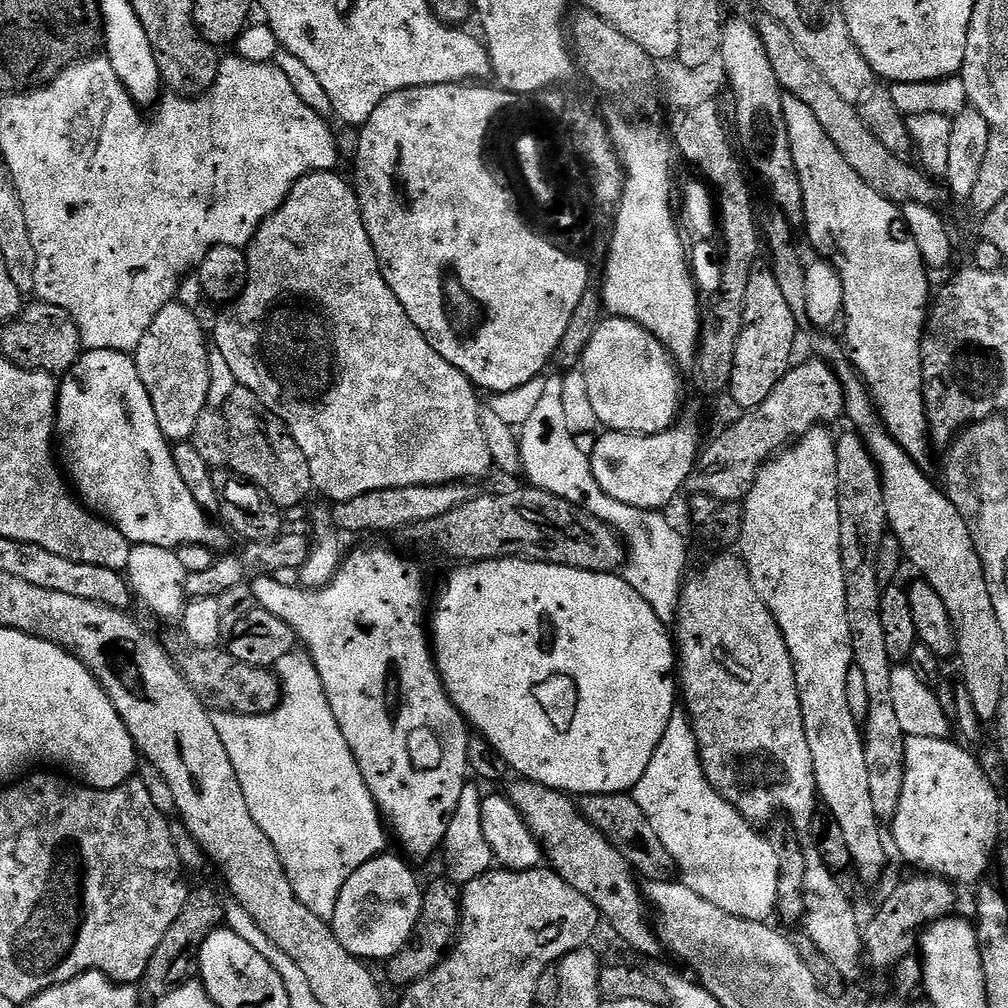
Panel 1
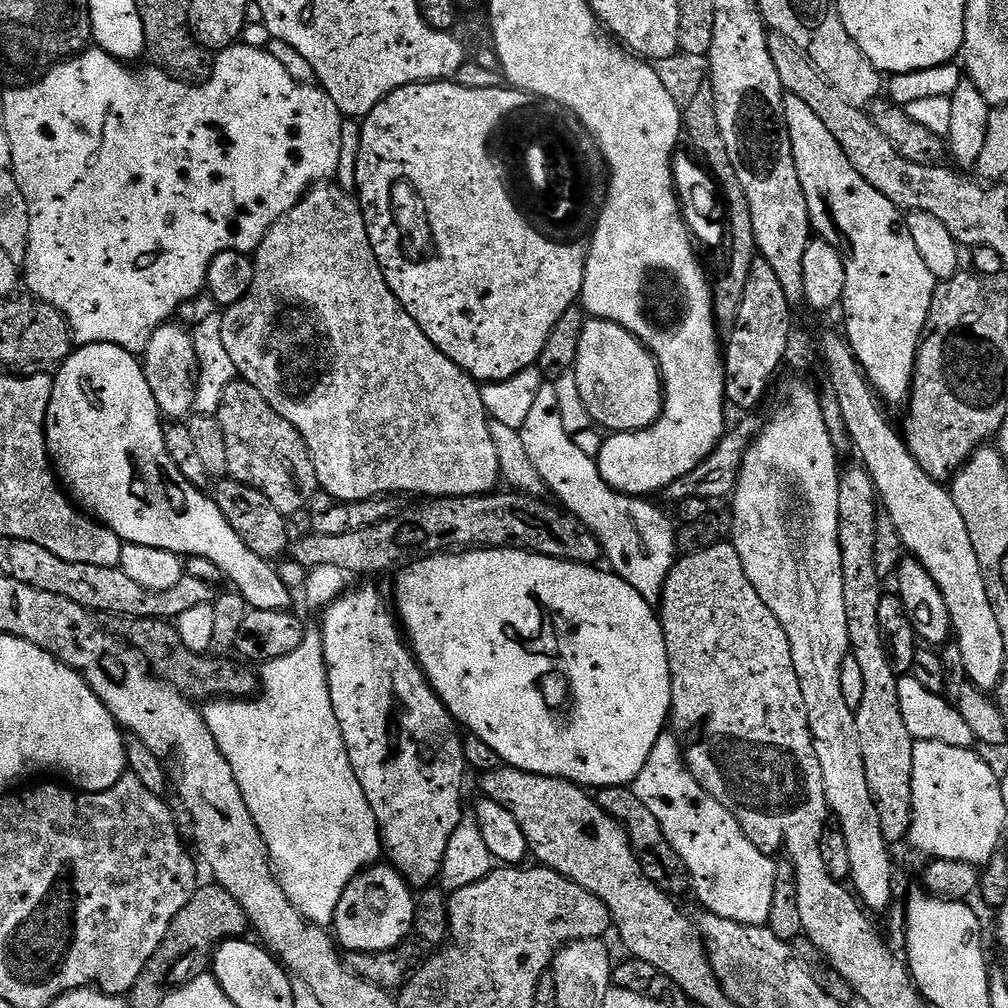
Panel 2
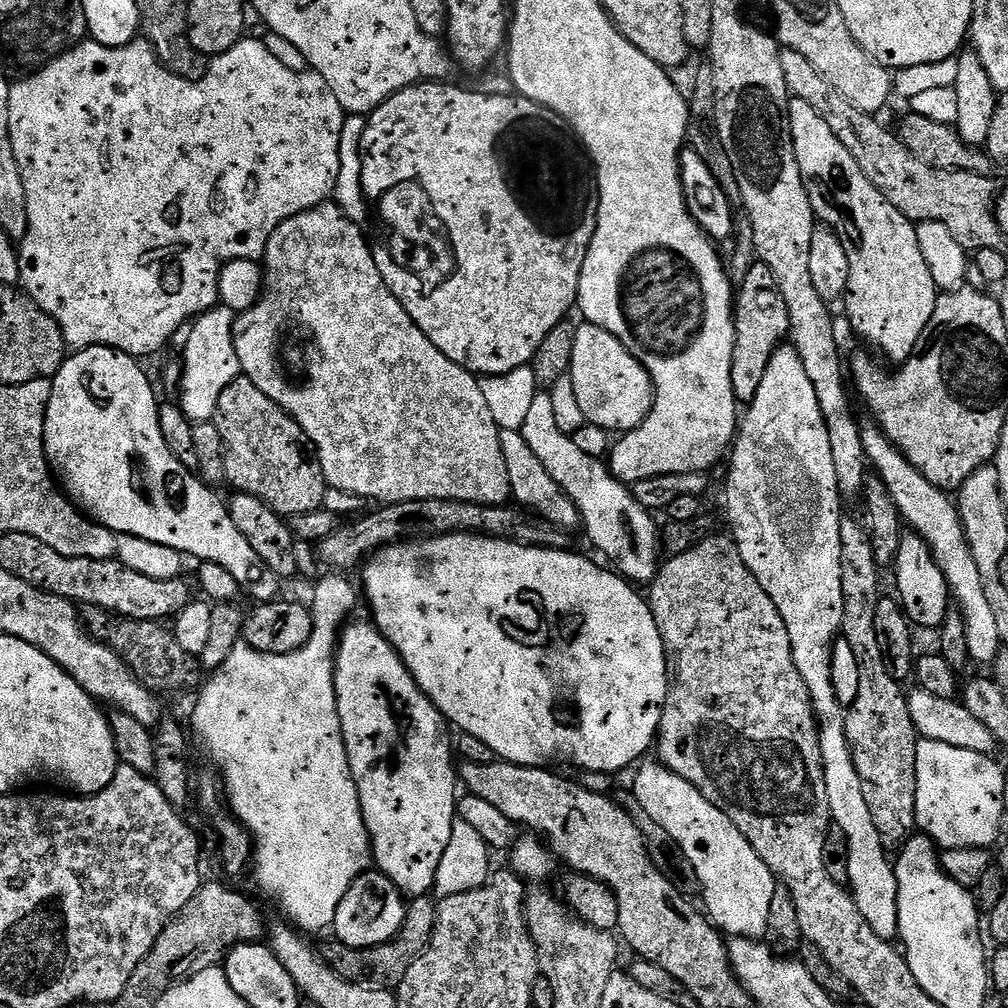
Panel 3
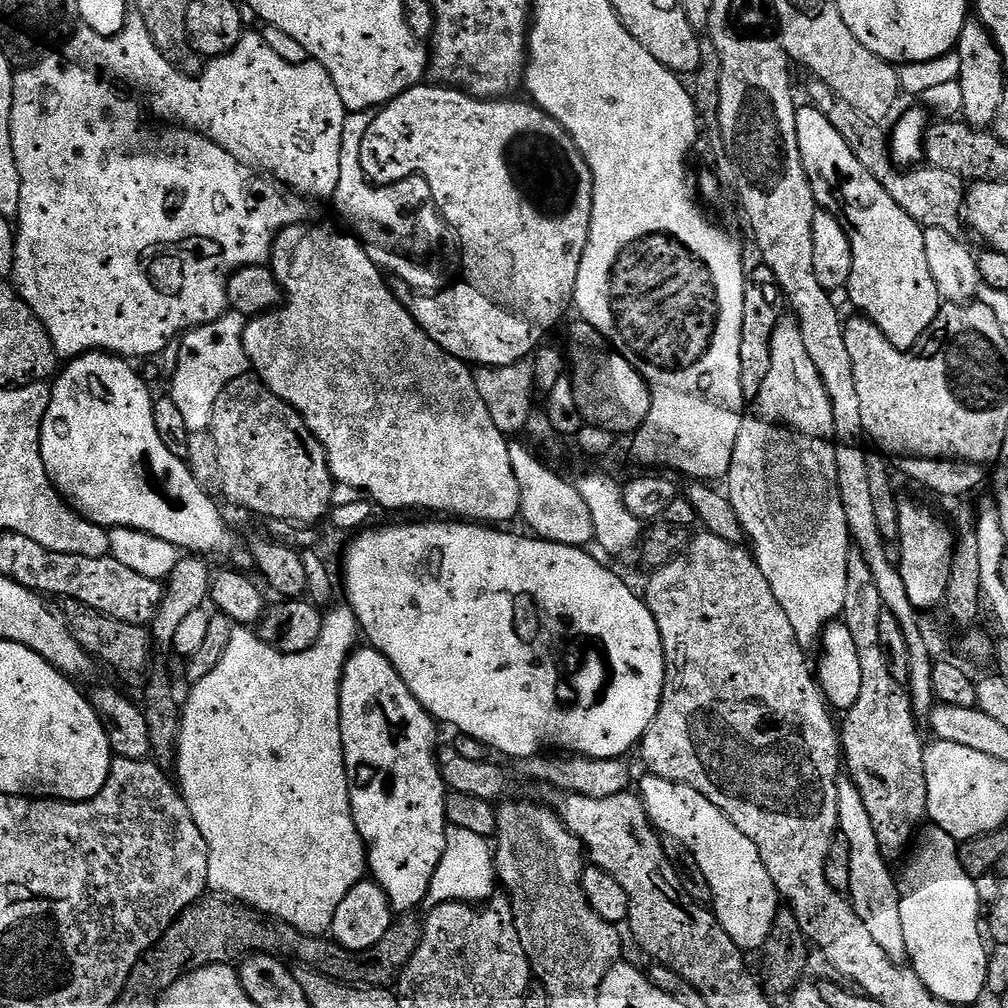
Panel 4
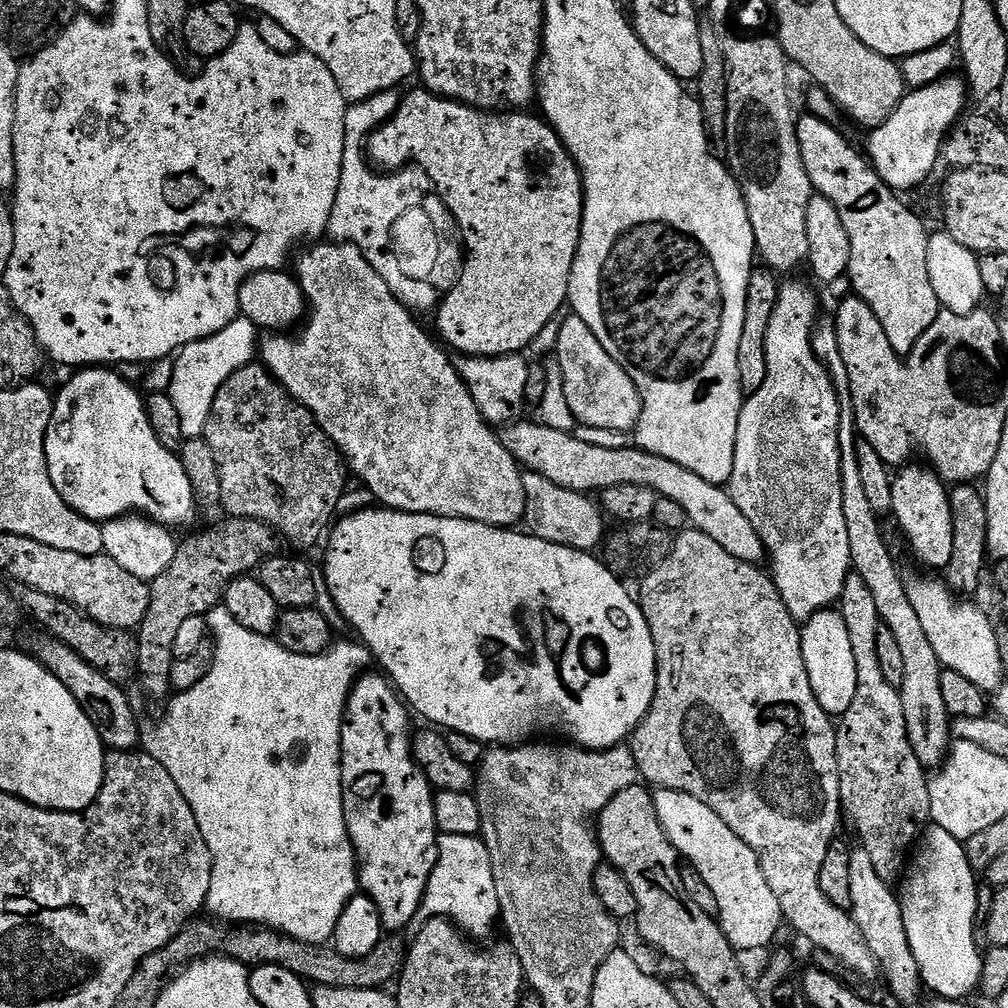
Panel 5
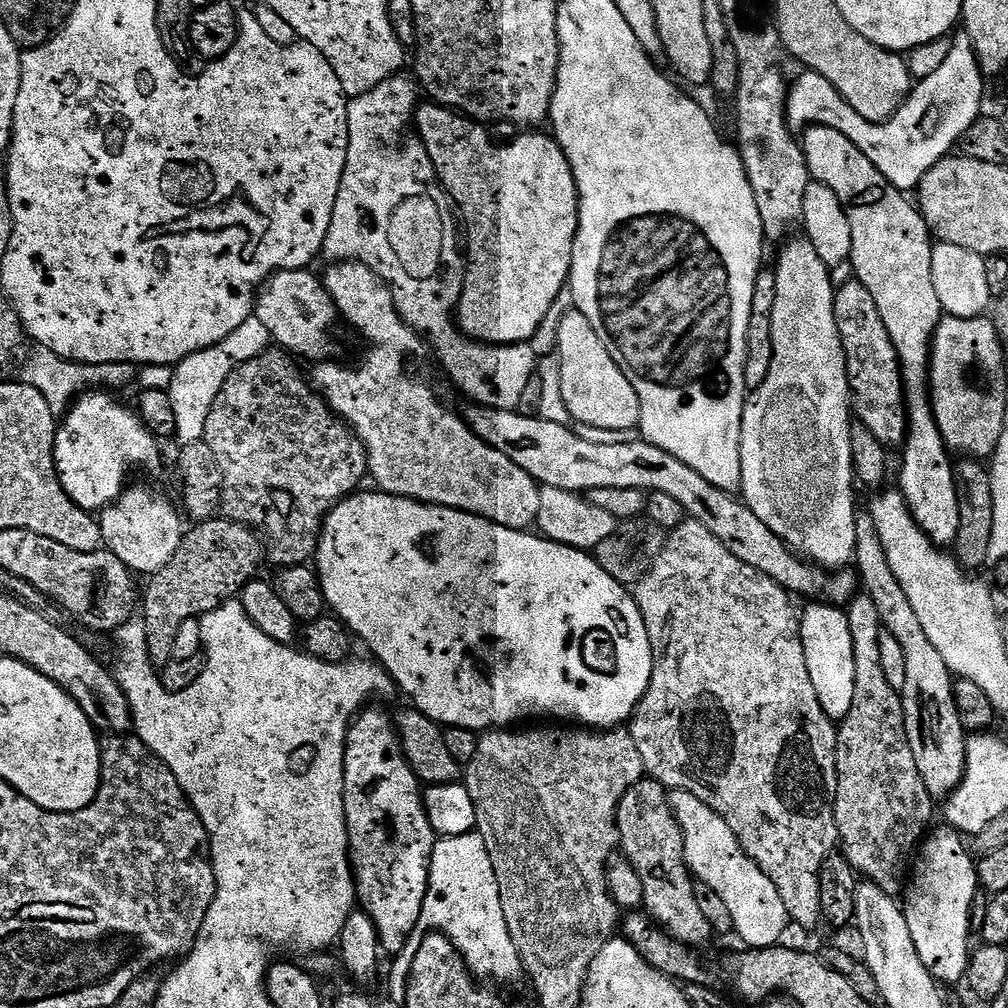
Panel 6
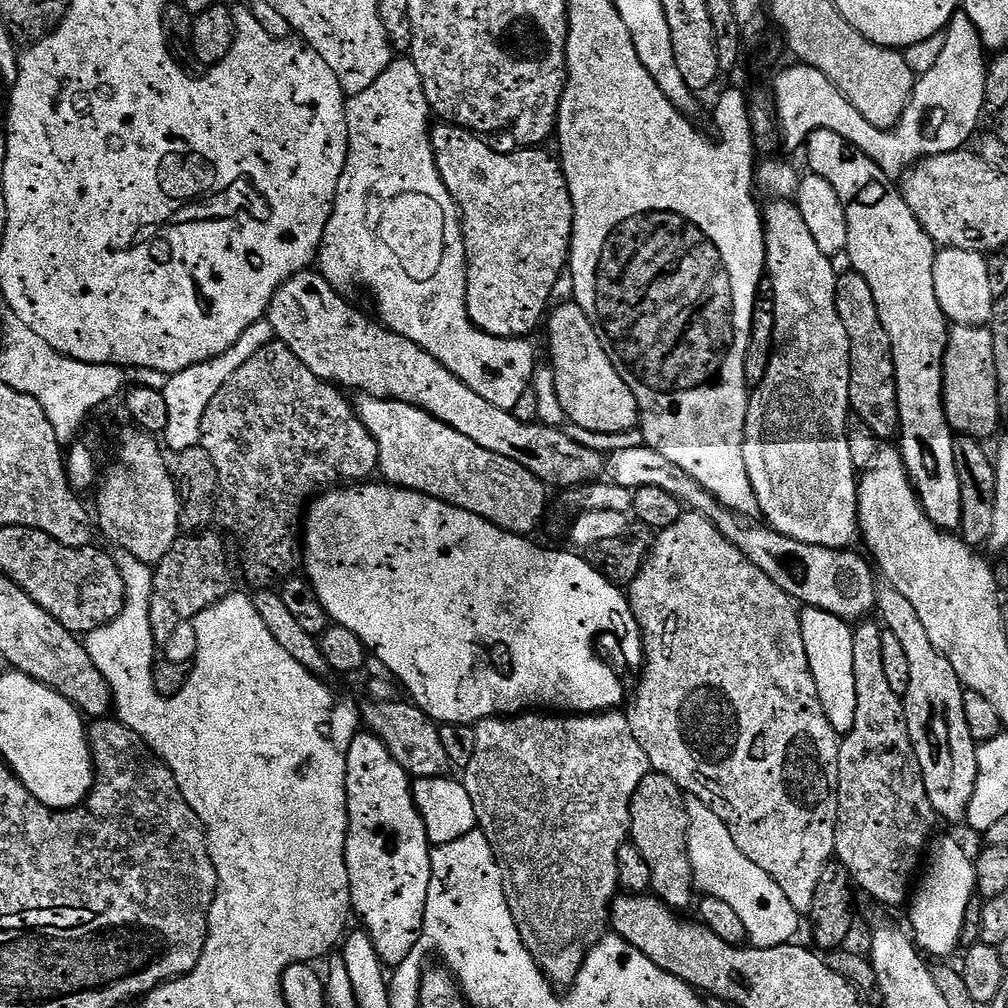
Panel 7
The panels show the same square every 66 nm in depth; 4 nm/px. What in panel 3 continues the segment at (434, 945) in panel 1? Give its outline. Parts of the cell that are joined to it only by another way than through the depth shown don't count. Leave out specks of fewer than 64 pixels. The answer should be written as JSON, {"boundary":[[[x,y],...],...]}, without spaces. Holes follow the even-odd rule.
{"boundary":[[[431,895],[415,897],[405,911],[398,934],[394,934],[392,940],[369,948],[351,948],[339,942],[332,942],[332,945],[322,952],[322,959],[325,964],[330,965],[336,976],[341,976],[346,982],[361,984],[364,988],[395,990],[402,978],[406,978],[406,970],[414,966],[414,958],[421,956],[428,948],[436,925],[436,905],[437,901]]]}

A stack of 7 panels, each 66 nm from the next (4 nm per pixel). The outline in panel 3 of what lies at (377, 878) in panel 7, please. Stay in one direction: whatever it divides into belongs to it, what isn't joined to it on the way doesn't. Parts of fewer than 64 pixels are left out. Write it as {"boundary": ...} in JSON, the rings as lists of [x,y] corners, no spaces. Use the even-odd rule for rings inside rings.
{"boundary":[[[349,623],[339,633],[336,645],[334,690],[350,774],[358,790],[358,802],[362,806],[368,837],[372,839],[375,867],[383,876],[390,878],[401,896],[427,896],[436,887],[438,862],[442,862],[442,854],[446,854],[446,846],[450,846],[452,823],[458,819],[458,764],[454,759],[454,740],[451,735],[448,737],[448,721],[436,709],[434,702],[430,702],[418,682],[414,682],[394,646],[380,633],[375,623],[367,623]]]}

